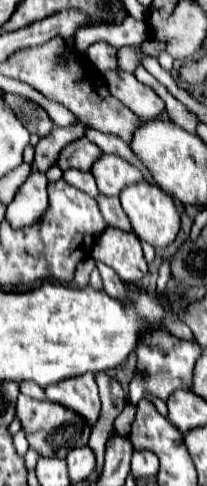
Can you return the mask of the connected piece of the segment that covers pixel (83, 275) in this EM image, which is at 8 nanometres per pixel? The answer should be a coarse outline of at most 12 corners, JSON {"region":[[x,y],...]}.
{"region":[[92,257],[82,260],[73,283],[78,288],[88,285],[90,274],[96,268]]}

